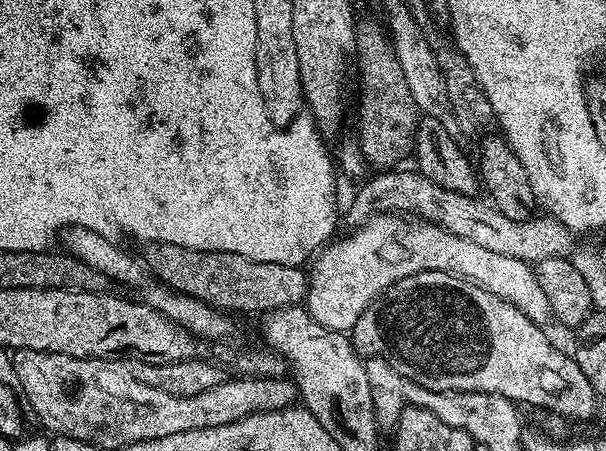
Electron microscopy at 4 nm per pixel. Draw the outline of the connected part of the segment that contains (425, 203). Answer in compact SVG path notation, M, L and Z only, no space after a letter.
M390 168L377 172L373 179L370 177L360 183L361 191L349 206L350 227L356 228L377 214L399 214L432 222L434 226L442 226L455 236L463 236L463 240L471 240L490 252L499 252L499 256L515 256L515 260L530 264L548 258L564 258L574 253L574 231L554 218L534 216L525 222L507 220L507 216L503 216L503 212L499 212L488 201L480 202L480 197L439 188L439 184L431 184L431 180L418 174L416 169L405 169Z

